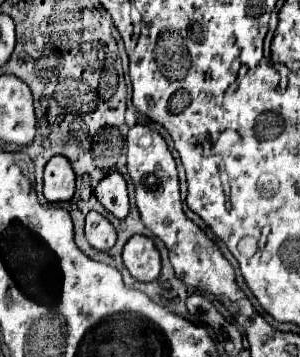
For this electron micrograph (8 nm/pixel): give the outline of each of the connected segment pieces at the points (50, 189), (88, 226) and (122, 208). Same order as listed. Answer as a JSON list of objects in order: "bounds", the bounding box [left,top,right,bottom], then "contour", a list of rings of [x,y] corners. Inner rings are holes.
[{"bounds":[43,156,75,202],"contour":[[[53,156],[45,166],[43,196],[47,202],[67,202],[75,192],[75,172],[67,158]]]},{"bounds":[85,212,117,252],"contour":[[[89,212],[87,214],[87,220],[85,220],[85,236],[87,236],[87,242],[99,250],[99,252],[107,252],[113,248],[115,240],[117,240],[117,234],[115,234],[115,228],[113,224],[97,214],[97,212]]]},{"bounds":[95,172,129,220],"contour":[[[111,172],[105,176],[99,186],[95,188],[97,200],[117,218],[125,220],[129,214],[129,196],[127,196],[127,184],[119,172]]]}]

